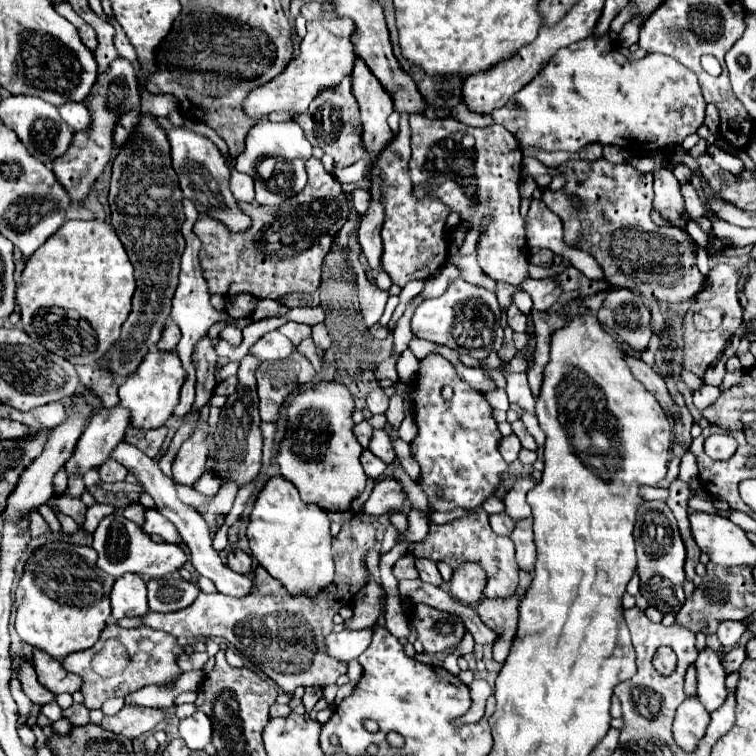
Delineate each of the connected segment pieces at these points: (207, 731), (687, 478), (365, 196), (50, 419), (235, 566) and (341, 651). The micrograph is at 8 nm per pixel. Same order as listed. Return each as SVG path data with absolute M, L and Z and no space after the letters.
M197 711L195 715L191 715L191 717L181 721L179 733L181 733L181 739L185 741L185 745L189 749L203 751L211 743L213 723L211 723L211 719L205 713Z
M687 451L683 457L681 457L681 473L679 473L679 479L685 481L685 483L691 483L693 479L699 477L699 471L697 471L697 461L695 457Z
M353 189L351 191L351 201L353 201L357 213L365 213L367 211L367 203L369 203L369 191L365 191L365 189Z
M57 401L57 403L35 407L29 413L23 413L23 423L29 429L33 429L33 431L37 431L37 429L51 429L51 427L57 427L59 423L63 423L65 417L67 417L65 405Z
M233 547L227 559L229 559L229 561L227 561L229 569L233 569L235 573L249 575L249 573L253 571L253 561L251 561L251 557L249 557L245 551L241 551L239 547Z
M343 629L339 633L331 633L325 643L327 643L327 651L331 657L339 659L339 661L349 661L359 657L371 643L373 637L373 629Z

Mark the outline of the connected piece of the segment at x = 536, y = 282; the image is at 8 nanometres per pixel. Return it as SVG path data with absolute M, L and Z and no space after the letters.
M525 279L525 283L519 285L521 291L529 293L533 299L533 307L537 311L547 311L561 295L561 289L551 279Z

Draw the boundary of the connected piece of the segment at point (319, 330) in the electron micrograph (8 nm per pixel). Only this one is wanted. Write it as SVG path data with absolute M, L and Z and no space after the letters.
M323 323L313 325L313 341L315 341L317 349L321 349L321 351L327 351L327 349L331 347L331 339L329 339L327 329L325 329L325 325L323 325Z

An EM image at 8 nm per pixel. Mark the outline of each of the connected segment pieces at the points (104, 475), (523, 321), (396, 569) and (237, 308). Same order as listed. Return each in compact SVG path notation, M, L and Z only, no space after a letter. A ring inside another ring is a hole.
M107 459L107 461L99 467L99 477L101 477L101 481L109 481L109 483L123 481L127 473L129 473L129 471L127 471L125 467L121 467L121 463L117 463L115 459Z
M509 307L507 311L507 317L509 317L509 327L515 331L515 333L525 333L527 331L527 317L517 309L517 307Z
M403 555L395 565L393 565L393 575L403 581L403 579L417 579L417 571L413 565L413 557L411 555Z
M237 295L233 299L227 299L227 315L229 317L247 317L251 311L251 303L257 303L251 295Z

